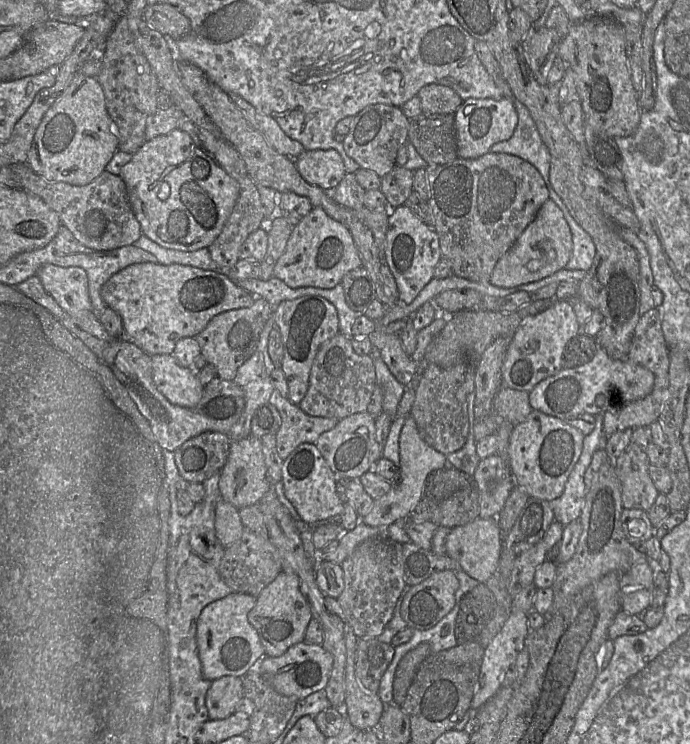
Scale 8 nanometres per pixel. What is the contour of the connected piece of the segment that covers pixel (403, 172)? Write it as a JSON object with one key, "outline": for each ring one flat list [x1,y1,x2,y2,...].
{"outline":[[395,166,381,178,380,190,385,195,388,206,403,206,413,190,413,174,403,166]]}

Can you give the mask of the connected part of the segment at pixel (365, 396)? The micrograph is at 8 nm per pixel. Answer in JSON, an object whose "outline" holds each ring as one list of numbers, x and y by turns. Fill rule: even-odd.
{"outline":[[341,333,326,341,312,365,309,388,299,407,314,417,343,419,365,412,376,387,376,372,372,355,357,354,351,339]]}

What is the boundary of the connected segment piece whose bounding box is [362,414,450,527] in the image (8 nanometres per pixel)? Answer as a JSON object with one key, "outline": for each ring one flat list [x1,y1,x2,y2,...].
{"outline":[[410,414,406,417,399,436,400,463,398,479,391,490,375,499,371,511,362,517,362,522,371,527,388,527,399,520,406,520,410,512,423,499,424,487,429,474,450,465,446,455,429,446,419,435,416,422]]}

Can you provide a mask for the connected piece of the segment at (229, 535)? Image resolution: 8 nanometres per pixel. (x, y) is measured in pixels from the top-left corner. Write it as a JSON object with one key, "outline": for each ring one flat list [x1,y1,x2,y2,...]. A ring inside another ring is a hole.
{"outline":[[220,499,215,509,216,536,224,548,238,541,244,531,239,509]]}

